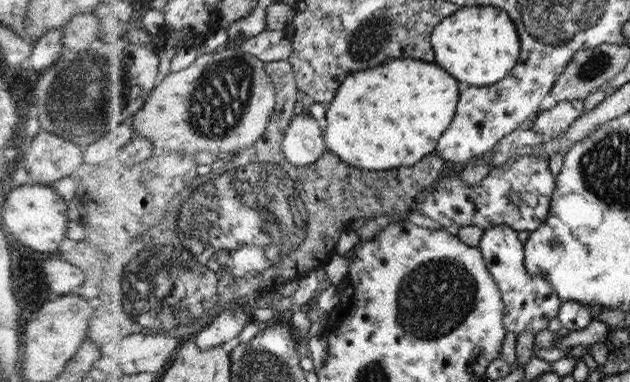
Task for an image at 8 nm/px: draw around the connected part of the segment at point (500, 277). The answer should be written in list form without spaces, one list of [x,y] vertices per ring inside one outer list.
[[[506,225],[486,229],[477,247],[481,249],[493,279],[500,286],[505,303],[505,330],[515,332],[518,336],[525,330],[533,330],[538,334],[540,330],[547,328],[552,318],[556,318],[563,300],[555,294],[543,276],[528,274],[525,267],[525,247],[518,239],[517,231]]]

